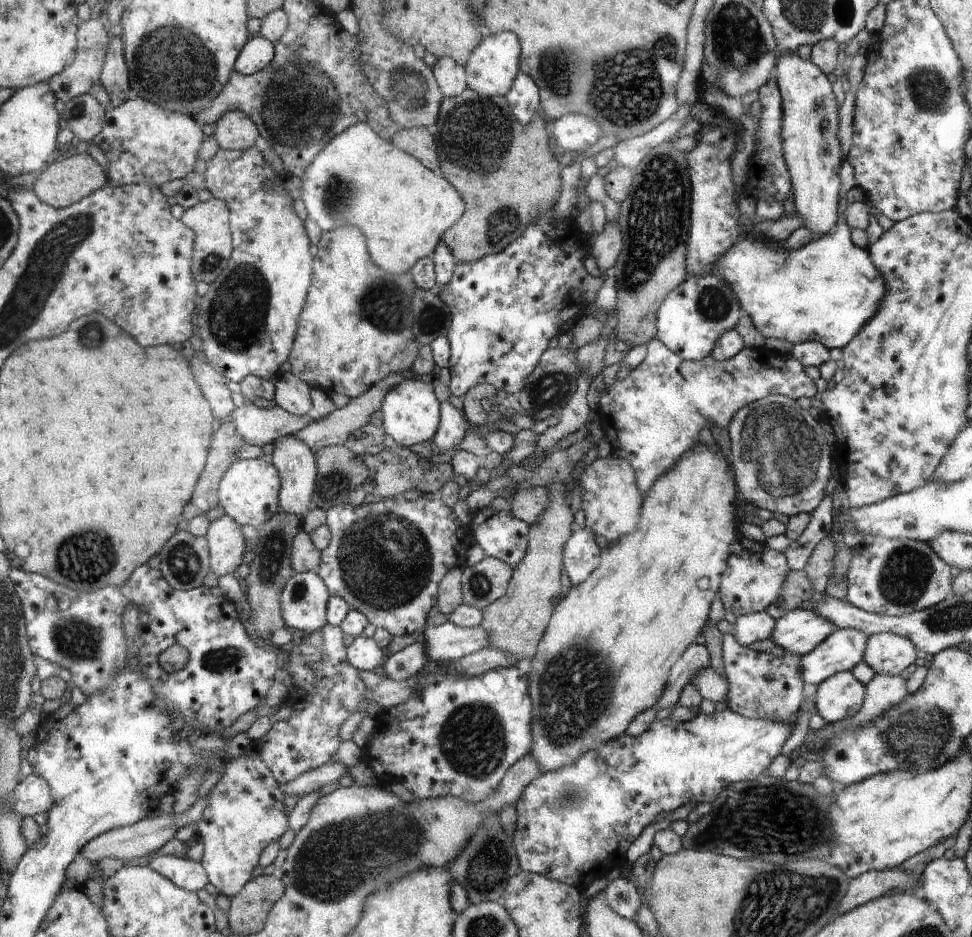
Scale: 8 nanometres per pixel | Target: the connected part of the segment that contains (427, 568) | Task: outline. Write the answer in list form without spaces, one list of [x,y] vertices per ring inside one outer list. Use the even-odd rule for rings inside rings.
[[[436,494],[432,500],[428,498],[418,498],[417,500],[407,500],[405,498],[386,498],[376,503],[362,503],[354,506],[349,502],[333,506],[326,511],[326,522],[331,532],[330,544],[322,552],[322,563],[317,568],[316,573],[323,577],[327,588],[331,590],[333,597],[343,598],[350,606],[350,609],[362,612],[368,619],[368,623],[373,624],[376,628],[388,630],[392,636],[404,636],[410,634],[418,637],[424,631],[427,624],[428,613],[434,605],[438,605],[438,587],[443,576],[451,568],[456,568],[460,562],[460,556],[468,550],[470,546],[470,527],[463,525],[451,506],[449,506],[440,494]]]

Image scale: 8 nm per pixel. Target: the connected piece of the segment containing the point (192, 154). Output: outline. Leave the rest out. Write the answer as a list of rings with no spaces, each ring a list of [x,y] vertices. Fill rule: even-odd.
[[[136,95],[122,106],[109,107],[108,124],[104,132],[93,141],[98,145],[108,158],[110,181],[117,185],[149,184],[152,186],[162,186],[172,180],[183,179],[190,176],[196,170],[196,164],[200,158],[200,150],[204,146],[206,134],[202,130],[202,125],[196,117],[182,112],[172,112],[166,110],[145,98],[136,98]]]

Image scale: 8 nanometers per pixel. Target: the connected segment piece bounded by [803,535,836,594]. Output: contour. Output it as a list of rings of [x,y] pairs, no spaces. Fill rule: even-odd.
[[[831,535],[823,538],[808,558],[803,570],[811,580],[815,592],[824,594],[828,576],[832,574],[832,558],[836,556],[836,540]]]

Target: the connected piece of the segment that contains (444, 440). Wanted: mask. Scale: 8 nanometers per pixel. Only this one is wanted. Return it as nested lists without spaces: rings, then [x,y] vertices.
[[[448,401],[442,402],[439,430],[430,442],[435,443],[439,450],[456,448],[470,427],[463,410],[458,410]]]

